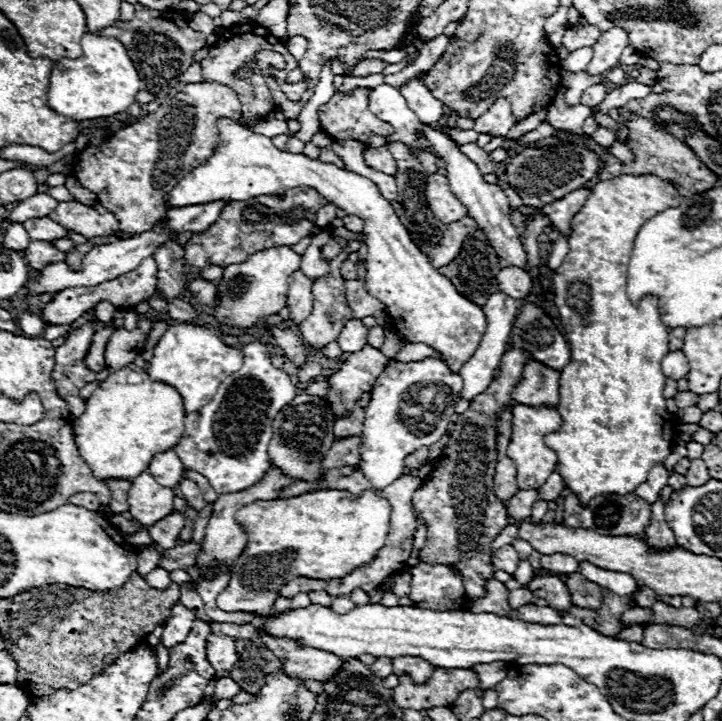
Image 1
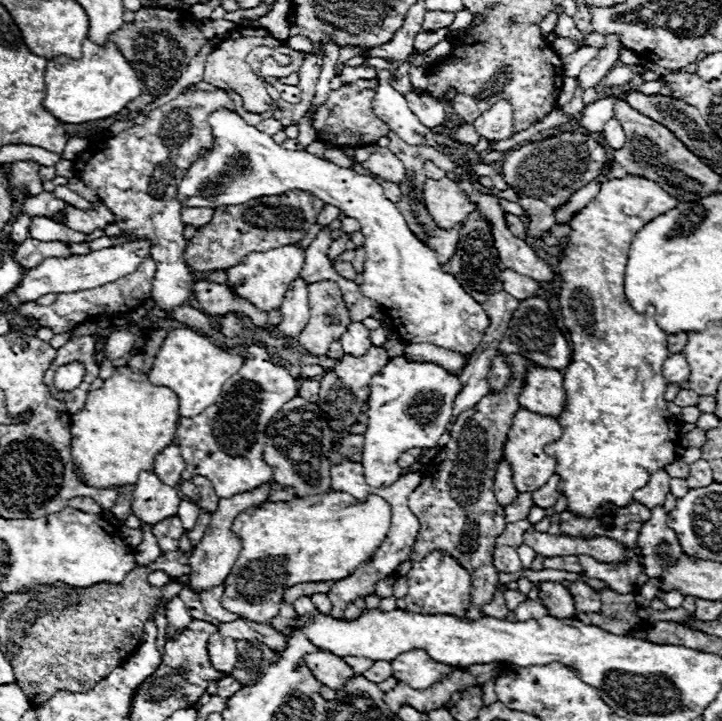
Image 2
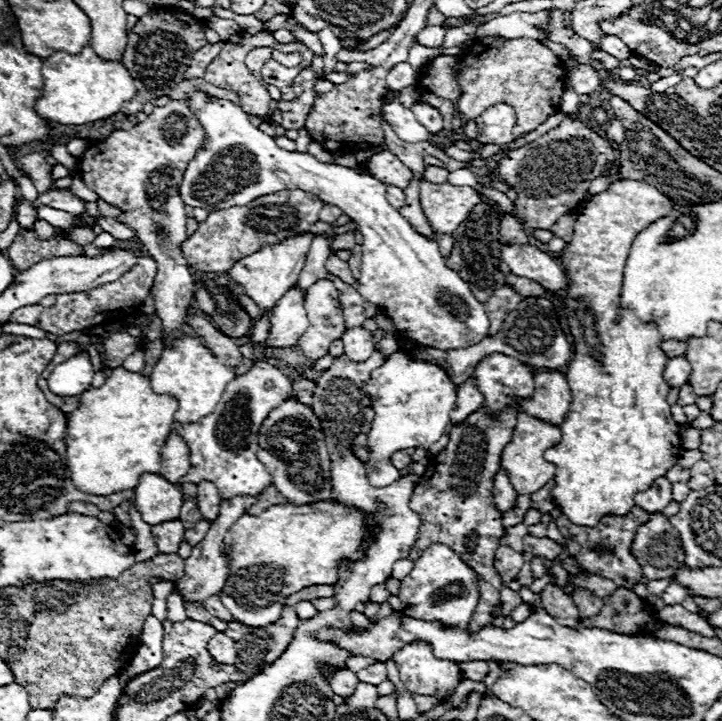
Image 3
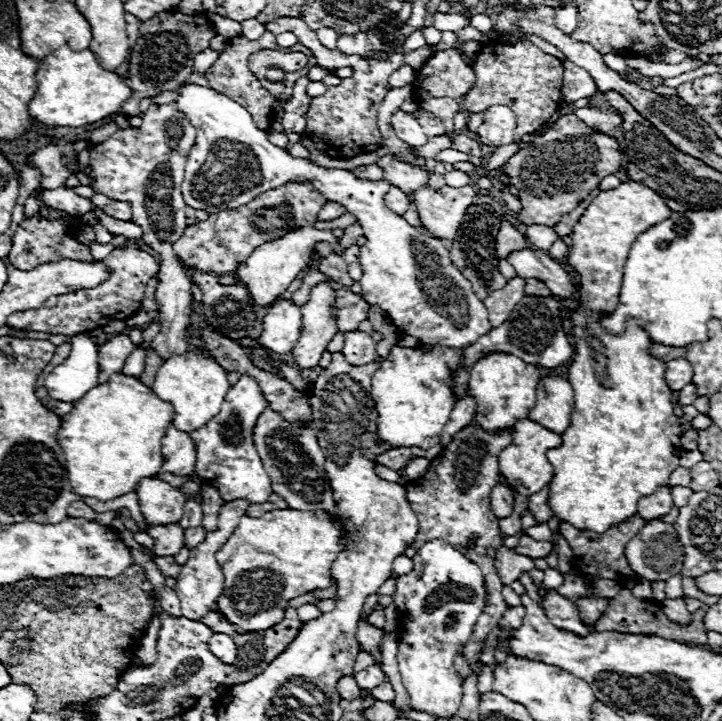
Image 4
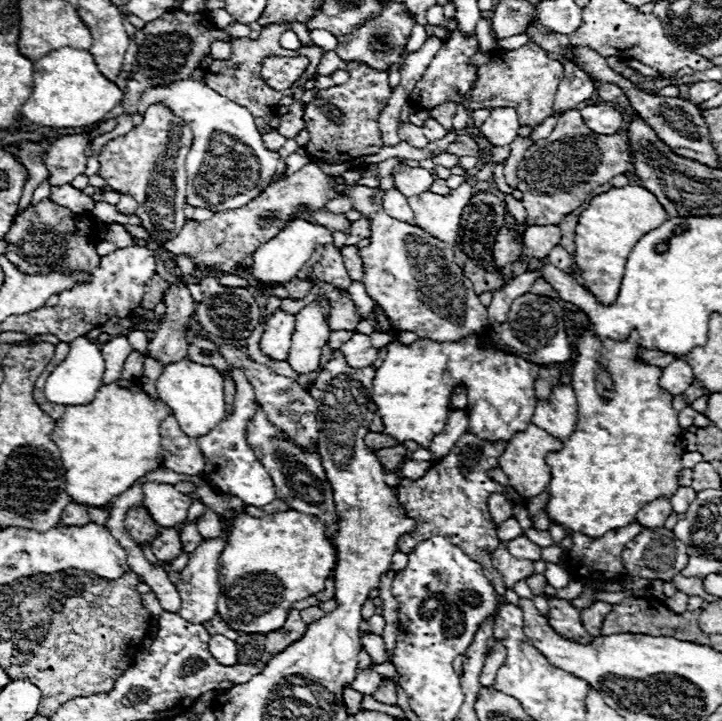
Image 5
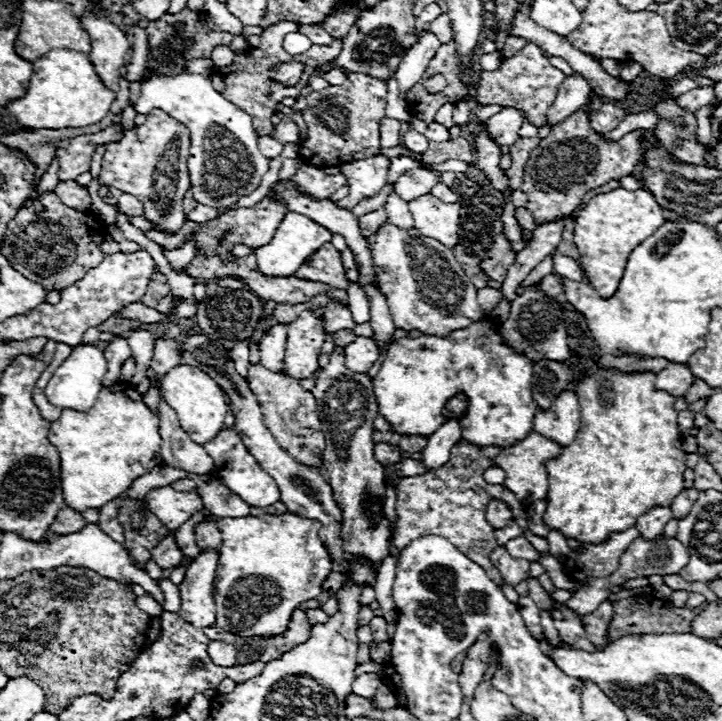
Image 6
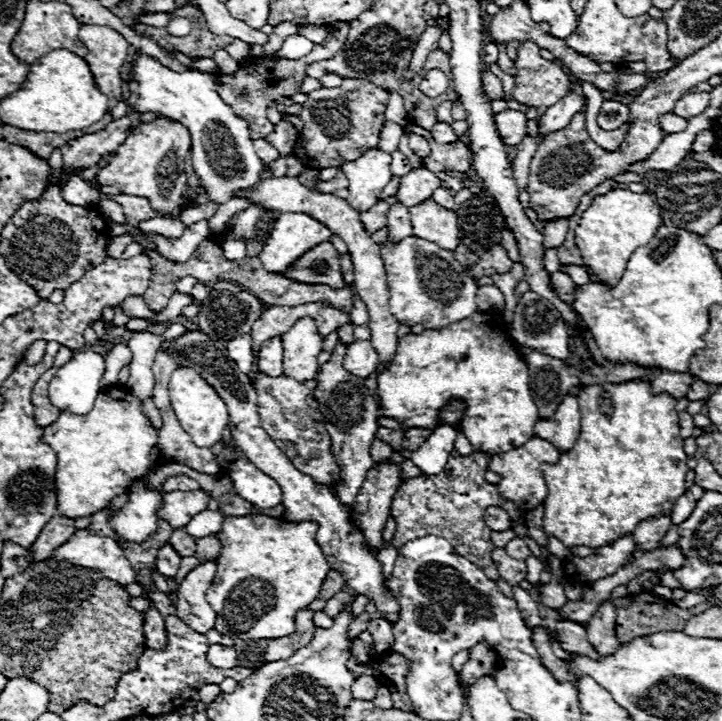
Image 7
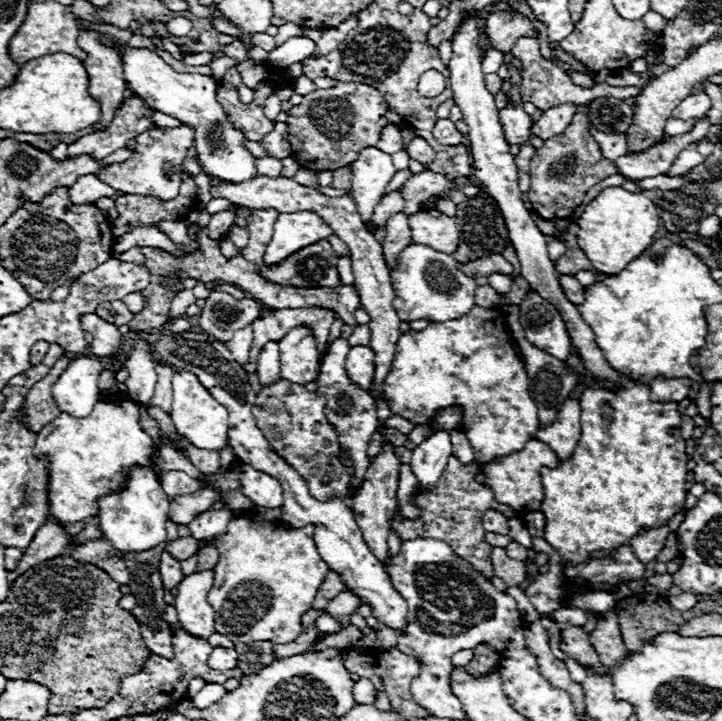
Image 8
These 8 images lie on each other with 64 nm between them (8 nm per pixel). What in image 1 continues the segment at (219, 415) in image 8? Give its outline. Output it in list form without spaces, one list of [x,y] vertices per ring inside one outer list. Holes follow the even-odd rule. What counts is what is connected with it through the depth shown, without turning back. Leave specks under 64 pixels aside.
[[[176,324],[170,326],[154,348],[154,356],[148,368],[148,376],[152,382],[172,384],[182,400],[184,412],[196,412],[206,406],[224,378],[242,368],[242,352],[228,348],[212,330],[196,326],[196,324]]]

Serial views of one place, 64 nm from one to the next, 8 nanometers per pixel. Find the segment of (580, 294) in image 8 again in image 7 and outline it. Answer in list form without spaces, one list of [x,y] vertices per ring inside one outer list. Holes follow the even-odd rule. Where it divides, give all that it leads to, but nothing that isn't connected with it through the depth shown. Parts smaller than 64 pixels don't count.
[[[556,272],[552,274],[552,284],[556,284],[556,292],[560,292],[560,298],[568,304],[574,302],[574,290],[576,290],[576,284],[572,282],[572,278],[564,272]]]

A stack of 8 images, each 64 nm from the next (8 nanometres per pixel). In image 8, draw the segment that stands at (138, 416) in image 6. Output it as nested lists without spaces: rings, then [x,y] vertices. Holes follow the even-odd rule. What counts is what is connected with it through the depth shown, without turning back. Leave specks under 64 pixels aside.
[[[100,400],[88,418],[74,418],[62,412],[54,422],[46,424],[38,432],[36,440],[36,454],[48,458],[48,502],[50,502],[50,520],[56,520],[62,526],[86,520],[98,512],[96,498],[118,492],[124,488],[126,472],[132,464],[150,464],[150,456],[154,452],[154,440],[140,428],[138,424],[140,410],[134,402],[128,400],[114,400],[104,402]]]

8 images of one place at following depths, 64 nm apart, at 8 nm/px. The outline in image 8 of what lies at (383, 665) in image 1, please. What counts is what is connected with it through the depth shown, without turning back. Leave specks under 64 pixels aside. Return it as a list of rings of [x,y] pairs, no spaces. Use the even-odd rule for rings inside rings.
[[[360,678],[354,686],[354,702],[356,704],[374,704],[376,702],[376,688],[370,680]]]

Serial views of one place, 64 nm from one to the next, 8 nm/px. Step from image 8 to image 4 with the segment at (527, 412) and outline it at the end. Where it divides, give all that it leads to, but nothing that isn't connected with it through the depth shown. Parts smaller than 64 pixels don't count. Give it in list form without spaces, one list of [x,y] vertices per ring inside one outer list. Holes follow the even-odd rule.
[[[422,344],[422,348],[394,346],[388,358],[372,376],[372,400],[378,412],[378,432],[382,442],[394,448],[420,446],[432,448],[454,408],[452,376],[462,368],[466,348],[442,348]],[[494,352],[480,358],[470,370],[469,395],[477,399],[476,422],[486,432],[500,432],[514,426],[518,420],[528,418],[536,404],[536,386],[540,382],[540,368],[526,364],[512,354]]]

